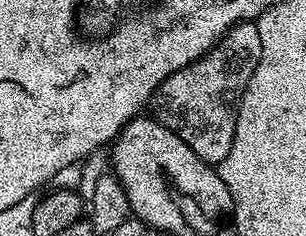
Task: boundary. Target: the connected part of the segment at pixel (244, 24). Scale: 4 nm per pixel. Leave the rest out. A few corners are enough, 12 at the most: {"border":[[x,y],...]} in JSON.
{"border":[[242,21],[155,89],[151,115],[220,165],[261,46]]}

